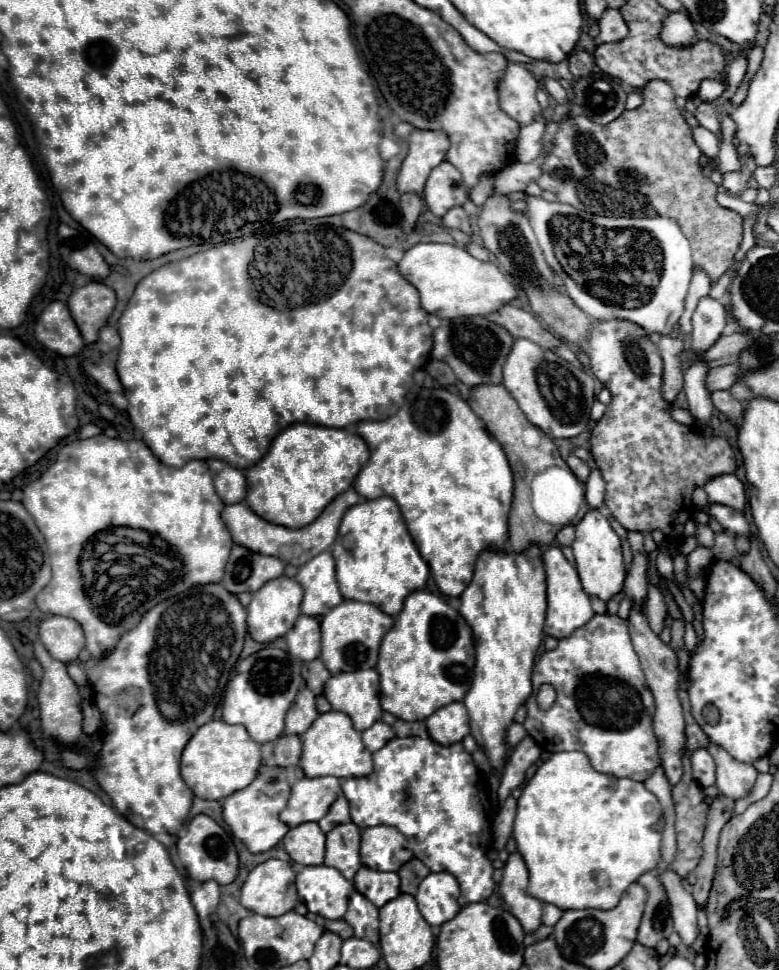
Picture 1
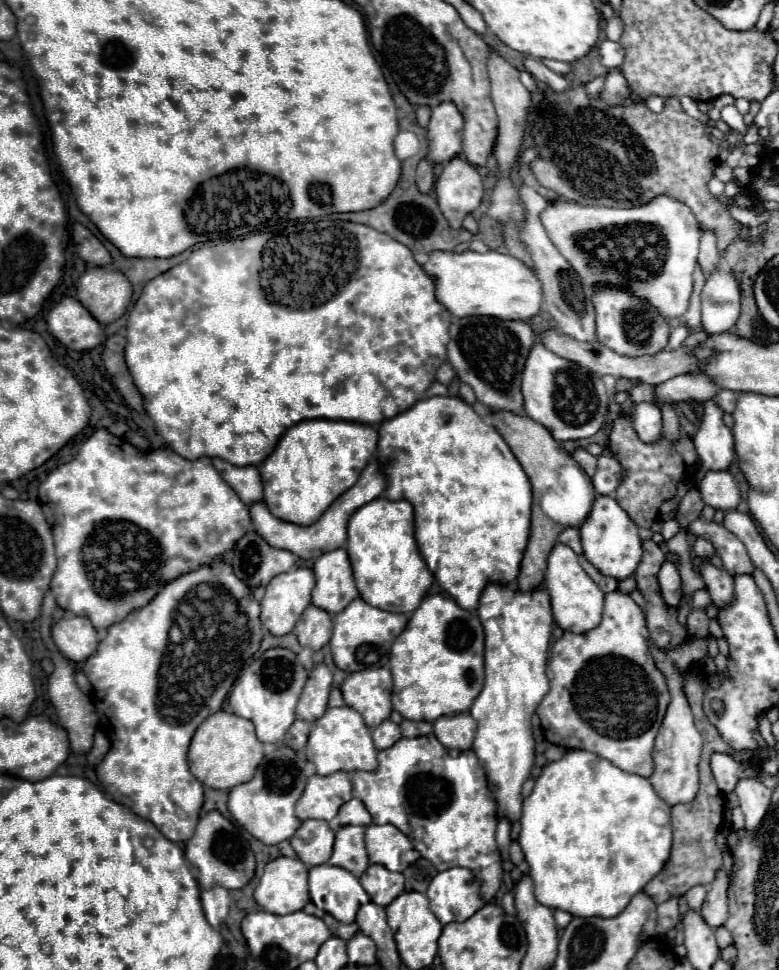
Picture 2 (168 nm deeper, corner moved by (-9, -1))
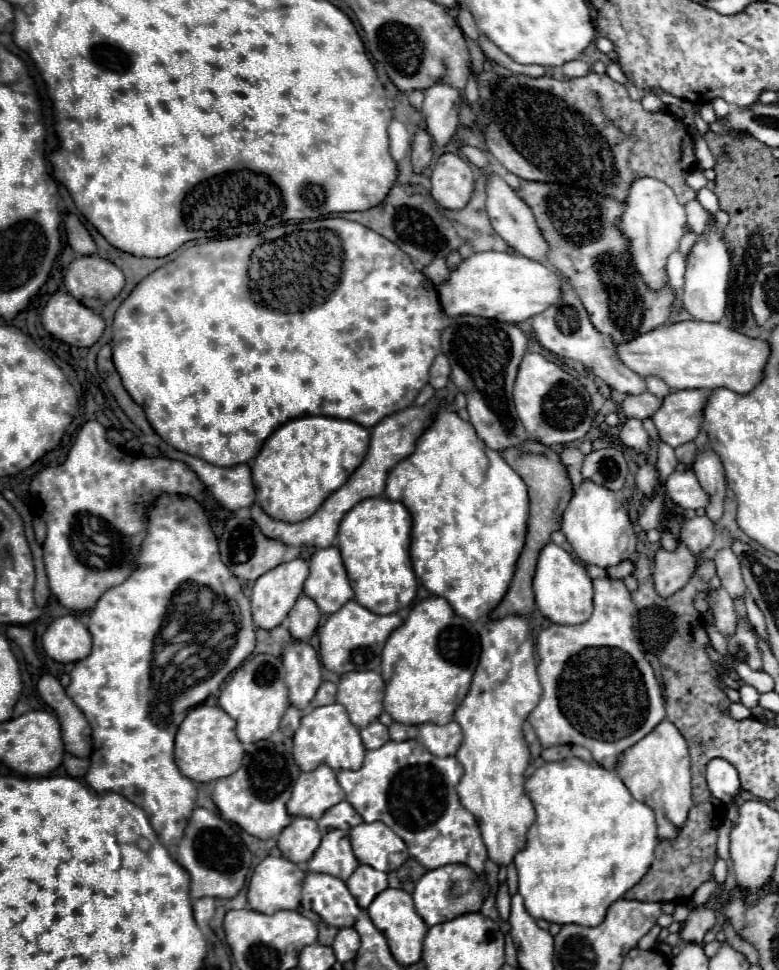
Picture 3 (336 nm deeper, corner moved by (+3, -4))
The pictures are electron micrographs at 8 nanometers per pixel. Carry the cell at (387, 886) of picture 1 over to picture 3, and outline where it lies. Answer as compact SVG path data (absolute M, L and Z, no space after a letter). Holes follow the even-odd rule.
M360 865L350 875L346 885L348 885L348 891L356 897L358 905L362 909L366 909L372 903L372 899L388 887L388 877L386 877L386 873L380 873L380 871L372 869L370 865Z

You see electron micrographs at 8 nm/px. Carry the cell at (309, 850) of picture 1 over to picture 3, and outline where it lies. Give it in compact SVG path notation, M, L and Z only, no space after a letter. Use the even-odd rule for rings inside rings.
M294 817L278 837L278 849L292 863L306 863L318 849L322 835L318 823L308 817Z

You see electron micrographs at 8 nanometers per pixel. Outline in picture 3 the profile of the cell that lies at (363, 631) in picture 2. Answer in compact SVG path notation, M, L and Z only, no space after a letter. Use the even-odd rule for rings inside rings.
M348 601L342 609L332 613L322 625L320 635L320 659L326 669L342 675L348 671L378 671L380 669L380 653L384 649L384 641L388 635L402 625L402 617L398 613L376 615L362 607L358 601Z

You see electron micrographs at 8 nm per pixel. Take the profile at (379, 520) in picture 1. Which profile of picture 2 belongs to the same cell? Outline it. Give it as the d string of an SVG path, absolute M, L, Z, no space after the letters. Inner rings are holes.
M376 498L368 504L364 504L348 522L348 556L354 570L354 582L360 592L360 598L364 598L370 606L388 610L388 612L400 612L410 614L420 606L420 600L426 596L428 588L432 586L432 572L428 570L426 562L422 560L416 540L414 540L414 514L412 504L408 500L386 500Z

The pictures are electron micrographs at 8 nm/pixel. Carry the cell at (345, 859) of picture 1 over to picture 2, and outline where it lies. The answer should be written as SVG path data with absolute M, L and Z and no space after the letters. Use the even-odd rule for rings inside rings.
M344 826L336 832L334 842L334 854L328 860L332 866L340 866L356 878L362 876L362 872L368 868L368 854L364 846L364 826Z

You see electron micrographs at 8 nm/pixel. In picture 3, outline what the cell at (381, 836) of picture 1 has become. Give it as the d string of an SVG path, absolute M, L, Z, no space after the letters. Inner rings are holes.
M380 821L360 823L352 827L350 843L356 859L374 867L376 871L395 871L409 857L404 841Z

